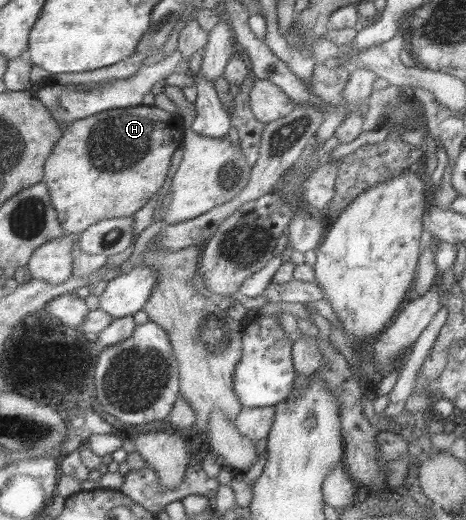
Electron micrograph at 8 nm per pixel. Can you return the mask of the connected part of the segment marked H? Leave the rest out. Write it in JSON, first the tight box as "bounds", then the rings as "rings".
{"bounds":[44,105,186,235],"rings":[[[146,105],[102,111],[102,113],[98,113],[92,117],[72,122],[72,125],[64,130],[62,139],[56,144],[54,151],[45,163],[44,180],[46,185],[49,186],[51,196],[53,197],[54,209],[57,209],[62,227],[68,234],[76,235],[85,232],[91,225],[99,221],[112,217],[132,217],[135,213],[138,213],[140,209],[149,203],[152,196],[156,196],[161,191],[162,186],[167,182],[170,168],[173,167],[173,155],[183,144],[185,131],[186,128],[184,128],[182,115],[173,115],[172,113],[168,113],[168,111],[164,111],[164,109],[160,109],[160,107]]]}

